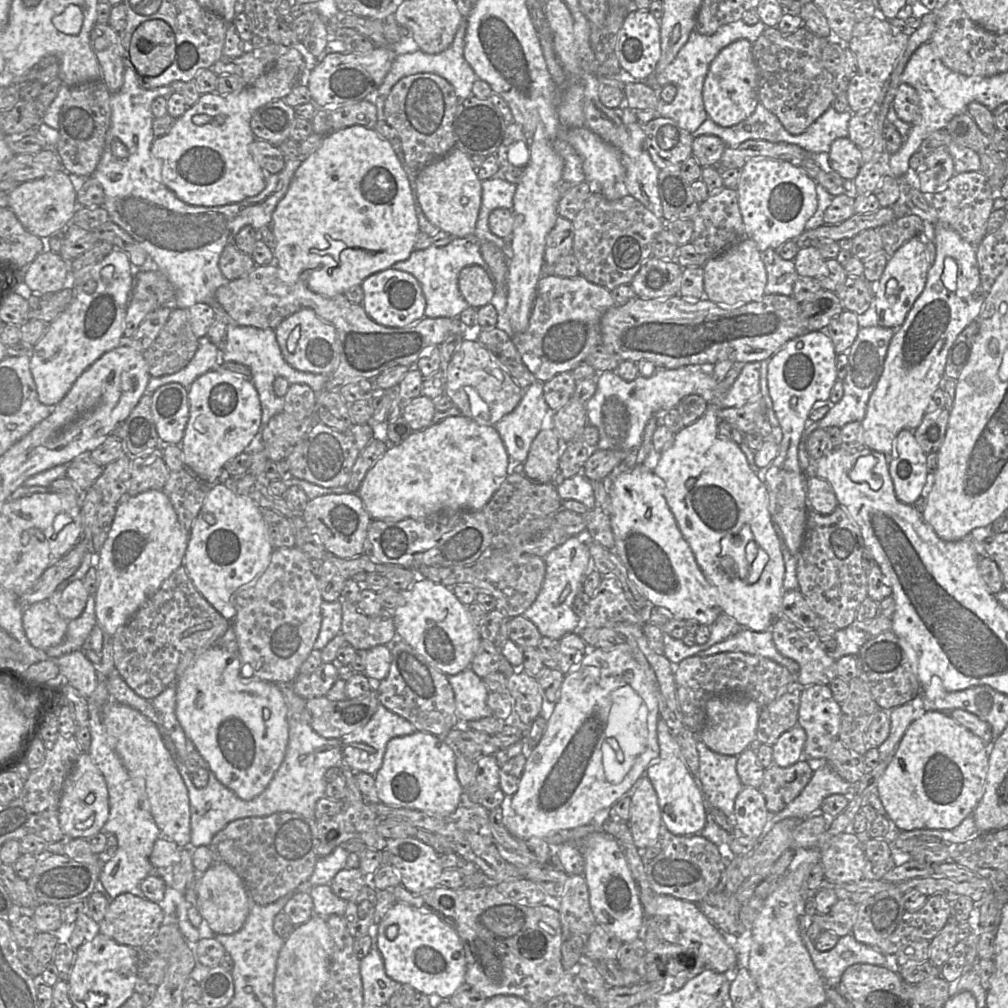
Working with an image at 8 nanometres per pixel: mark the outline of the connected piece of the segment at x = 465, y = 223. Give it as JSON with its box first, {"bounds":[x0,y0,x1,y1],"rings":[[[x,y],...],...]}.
{"bounds":[416,147,481,238],"rings":[[[454,147],[445,156],[426,165],[418,172],[416,192],[418,203],[431,224],[454,238],[463,238],[474,234],[481,205],[481,181],[472,167],[469,155],[465,152]]]}

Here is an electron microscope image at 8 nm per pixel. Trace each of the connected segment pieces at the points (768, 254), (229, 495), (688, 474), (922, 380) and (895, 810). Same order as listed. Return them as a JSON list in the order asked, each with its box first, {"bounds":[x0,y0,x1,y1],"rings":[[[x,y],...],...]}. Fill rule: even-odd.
[{"bounds":[761,248,800,296],"rings":[[[771,248],[762,252],[761,258],[767,272],[765,295],[792,296],[794,285],[800,277],[795,270],[794,261],[782,259],[776,250]]]},{"bounds":[183,482,272,622],"rings":[[[216,482],[209,486],[202,508],[189,532],[183,565],[195,588],[225,619],[232,622],[237,614],[235,592],[256,581],[268,567],[272,552],[267,525],[254,501],[233,492],[224,483]]]},{"bounds":[654,361,785,632],"rings":[[[720,361],[714,364],[713,377],[718,383],[717,399],[708,404],[705,413],[695,423],[673,435],[671,444],[661,453],[654,473],[665,483],[666,502],[698,566],[718,591],[722,613],[733,617],[743,628],[763,632],[771,629],[775,620],[781,615],[785,575],[781,541],[768,509],[769,499],[765,483],[750,468],[740,445],[721,435],[718,428],[719,399],[728,392],[744,365],[743,362],[733,361]],[[750,541],[756,543],[758,551],[763,550],[768,555],[766,566],[753,584],[747,583],[751,566],[747,561],[746,547]]]},{"bounds":[862,180,985,459],"rings":[[[900,180],[900,198],[903,198],[903,203],[905,203],[910,209],[911,213],[919,215],[924,221],[928,219],[931,223],[934,224],[935,228],[935,240],[934,244],[936,246],[936,258],[933,264],[931,264],[928,274],[925,287],[922,293],[919,295],[915,303],[913,304],[911,310],[907,314],[903,324],[896,330],[894,336],[892,337],[887,354],[884,361],[883,371],[881,377],[873,390],[866,409],[866,414],[864,419],[862,420],[862,427],[863,427],[863,446],[869,448],[873,451],[880,452],[886,455],[889,459],[891,453],[894,449],[894,442],[898,435],[898,433],[904,429],[909,429],[915,431],[921,424],[924,416],[927,414],[926,409],[930,402],[932,394],[939,388],[939,385],[945,375],[945,365],[947,360],[947,355],[949,349],[951,348],[952,344],[956,340],[957,336],[972,322],[976,321],[980,315],[981,309],[984,304],[985,295],[982,290],[981,281],[980,281],[980,274],[976,259],[976,247],[969,244],[965,240],[961,238],[961,236],[951,228],[947,227],[946,225],[942,224],[938,221],[937,212],[931,205],[931,196],[924,195],[919,191],[917,187],[911,187],[905,183],[905,181]]]},{"bounds":[878,711,989,831],"rings":[[[928,711],[922,717],[914,720],[907,729],[888,768],[878,783],[878,795],[888,817],[902,831],[913,831],[919,829],[951,830],[958,827],[967,817],[973,815],[974,810],[982,800],[987,784],[989,773],[989,746],[981,738],[974,735],[967,728],[958,724],[950,713],[941,711]]]}]

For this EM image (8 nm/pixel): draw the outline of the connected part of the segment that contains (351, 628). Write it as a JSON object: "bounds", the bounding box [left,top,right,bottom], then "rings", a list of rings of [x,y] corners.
{"bounds":[341,601,396,650],"rings":[[[341,601],[343,618],[341,633],[356,650],[366,650],[377,645],[388,645],[396,630],[394,617],[381,610],[375,616],[363,614],[357,604]]]}

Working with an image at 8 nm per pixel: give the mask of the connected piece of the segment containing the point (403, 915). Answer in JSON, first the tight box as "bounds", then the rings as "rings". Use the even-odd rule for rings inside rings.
{"bounds":[377,902,466,1001],"rings":[[[396,902],[379,923],[377,946],[381,953],[386,974],[400,984],[411,985],[416,992],[427,996],[438,994],[444,1001],[465,983],[466,956],[461,939],[455,929],[432,911],[420,911],[406,902]],[[389,925],[397,926],[397,935],[389,939],[386,929]]]}

